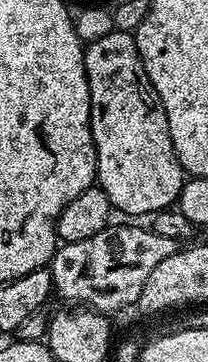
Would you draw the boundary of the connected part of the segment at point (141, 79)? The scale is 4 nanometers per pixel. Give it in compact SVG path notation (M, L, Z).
M114 29L100 40L85 46L85 71L89 81L89 107L91 132L97 153L96 185L107 192L114 211L125 214L152 216L160 210L168 210L181 197L187 175L182 170L171 144L171 132L167 128L167 116L163 104L143 68L143 60L137 51L137 40L132 33Z

